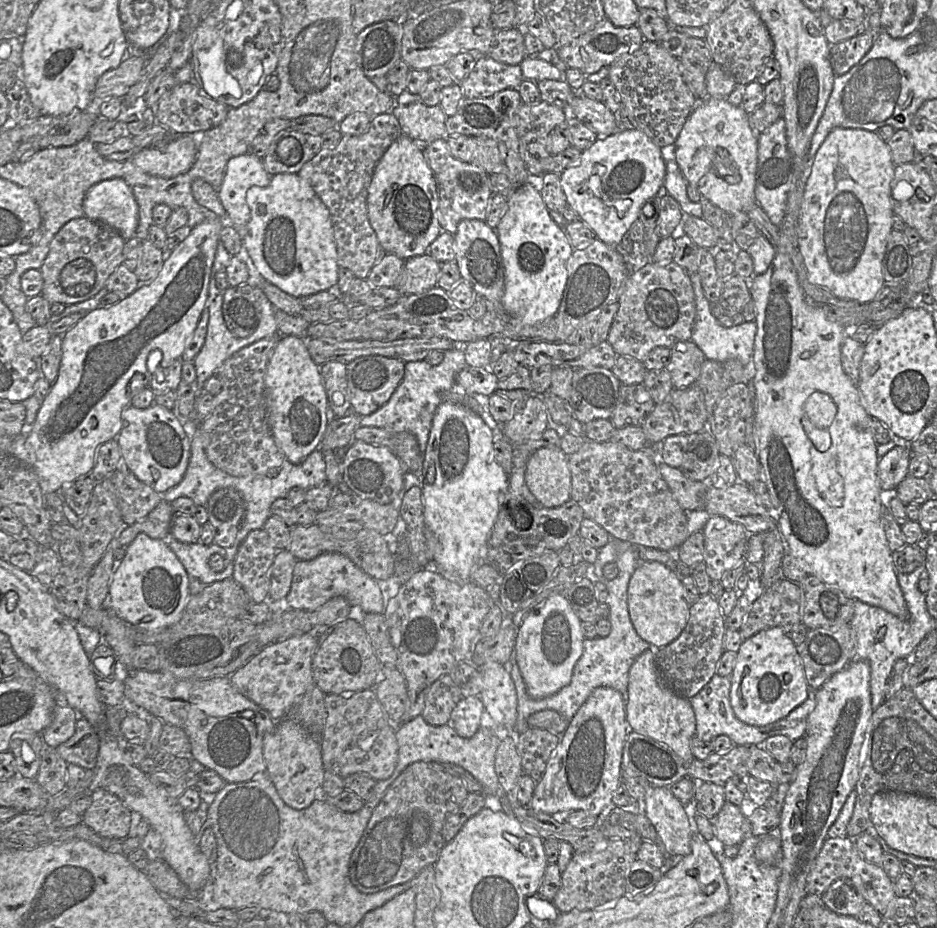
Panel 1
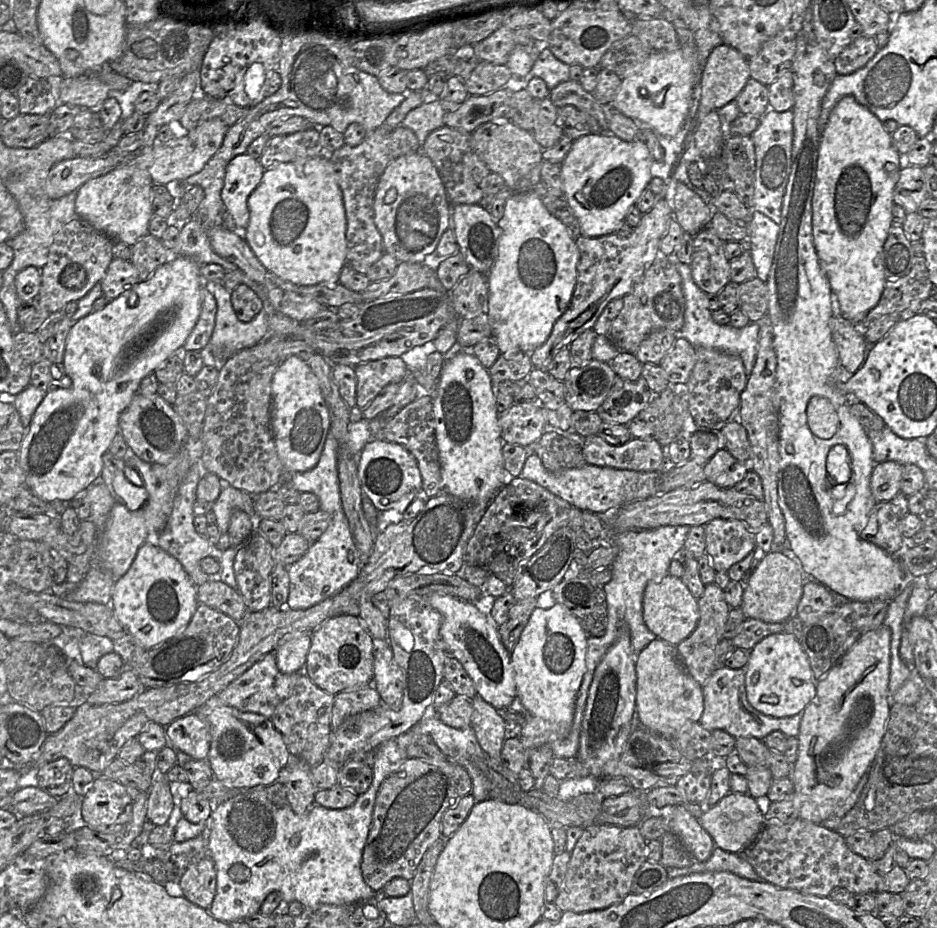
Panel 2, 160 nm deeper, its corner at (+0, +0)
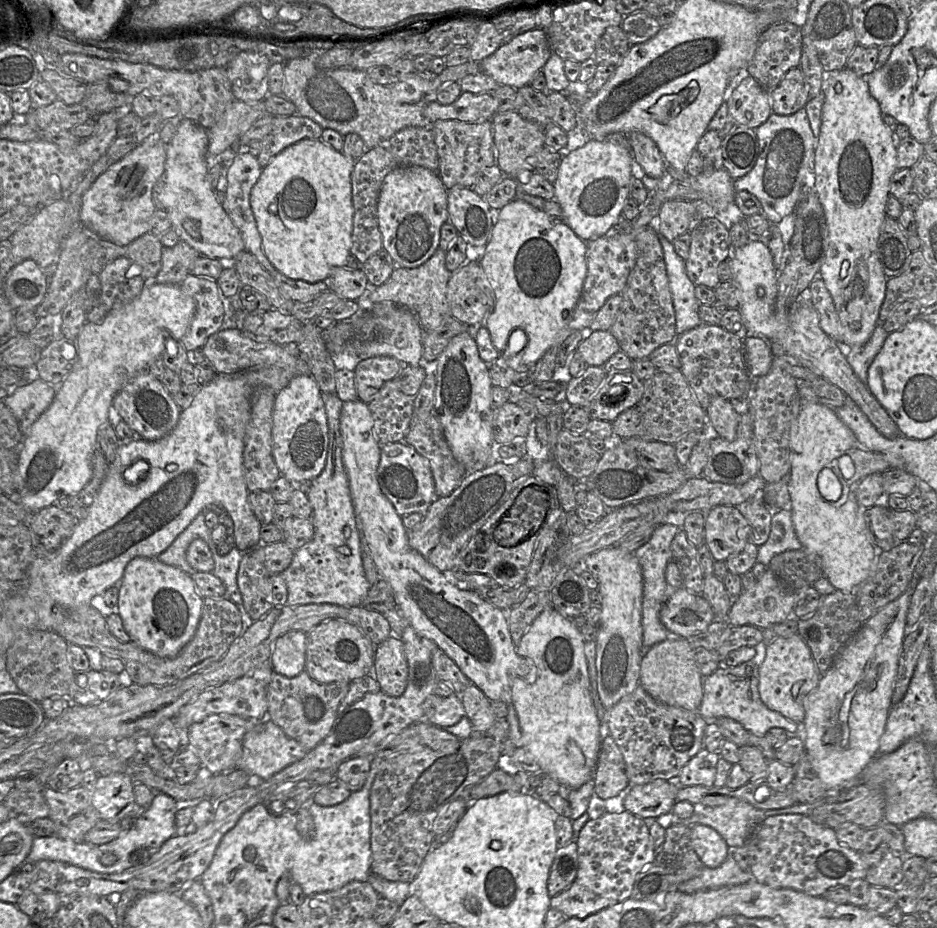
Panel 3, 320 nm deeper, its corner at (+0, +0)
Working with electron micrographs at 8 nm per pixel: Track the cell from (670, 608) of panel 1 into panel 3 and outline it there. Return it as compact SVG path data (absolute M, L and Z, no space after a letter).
M684 586L672 593L660 611L660 621L672 634L688 639L706 631L715 620L709 602Z

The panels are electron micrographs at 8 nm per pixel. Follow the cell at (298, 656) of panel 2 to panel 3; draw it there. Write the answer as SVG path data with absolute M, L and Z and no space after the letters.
M289 631L275 641L270 664L274 672L293 678L305 671L307 633Z

